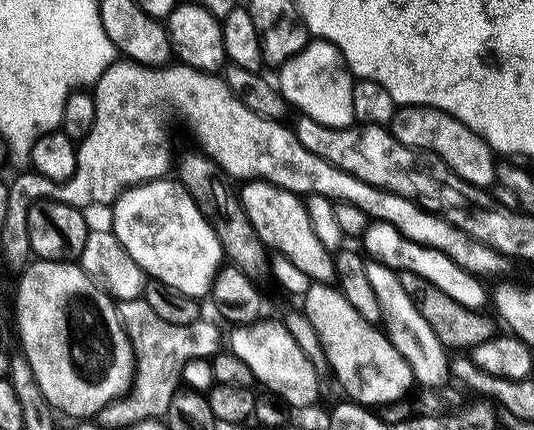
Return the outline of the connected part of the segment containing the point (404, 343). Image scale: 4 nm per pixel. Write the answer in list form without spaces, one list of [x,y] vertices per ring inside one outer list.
[[[376,261],[366,262],[367,281],[371,281],[371,289],[375,297],[379,297],[379,309],[381,310],[381,323],[383,330],[388,335],[391,345],[403,353],[403,361],[411,365],[411,373],[418,384],[425,389],[438,389],[451,379],[451,355],[450,352],[435,337],[435,329],[427,325],[423,313],[415,305],[415,301],[403,289],[403,281],[400,274],[392,271],[387,265]]]

